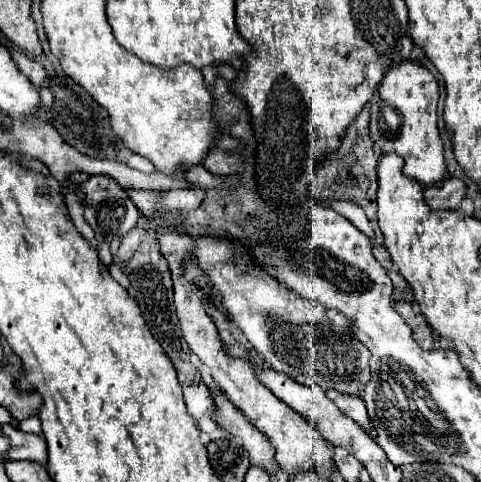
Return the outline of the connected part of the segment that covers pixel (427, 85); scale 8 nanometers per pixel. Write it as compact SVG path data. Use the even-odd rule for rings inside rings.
M403 60L395 68L387 68L383 74L383 80L379 84L379 96L381 100L377 104L371 104L371 140L375 140L377 150L381 152L395 152L405 158L403 172L409 178L415 178L423 186L437 184L445 178L447 168L443 160L443 142L437 128L437 102L439 102L439 84L435 76L423 68L415 60Z

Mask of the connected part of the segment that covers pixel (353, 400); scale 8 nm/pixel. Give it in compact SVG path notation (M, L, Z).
M327 390L327 396L337 404L337 408L353 418L359 426L363 426L363 430L369 430L369 434L373 434L371 430L371 420L367 418L367 412L365 412L365 402L359 398L359 396L349 396L349 394L339 394L337 390Z

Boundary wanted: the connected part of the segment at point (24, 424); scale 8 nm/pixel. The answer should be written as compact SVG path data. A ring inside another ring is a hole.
M29 416L27 420L21 420L17 426L21 432L29 432L29 434L37 434L41 436L41 422L37 416Z

